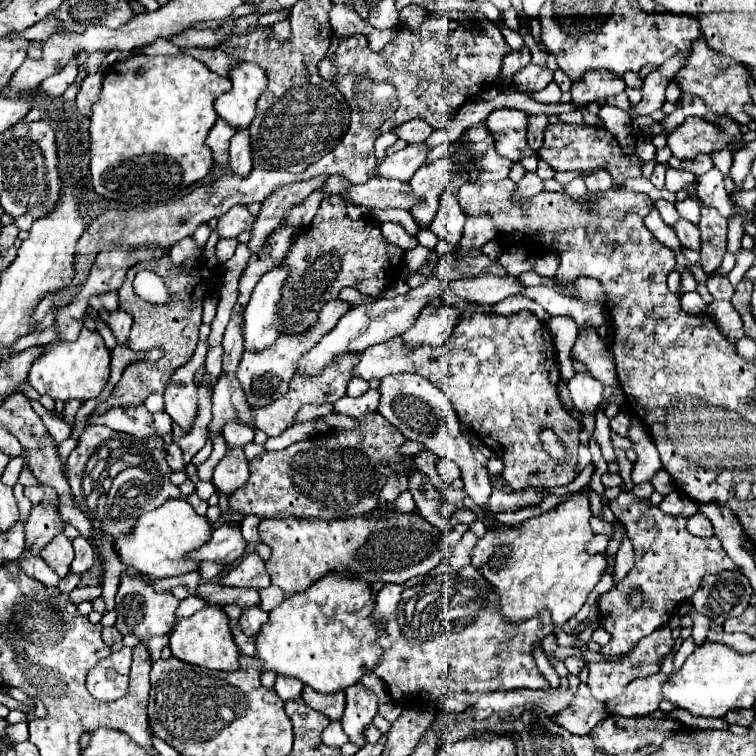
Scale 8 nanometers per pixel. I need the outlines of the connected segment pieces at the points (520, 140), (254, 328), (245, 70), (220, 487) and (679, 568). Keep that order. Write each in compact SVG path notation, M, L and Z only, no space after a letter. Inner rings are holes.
M500 108L488 116L486 126L496 140L496 152L500 156L506 156L516 162L524 156L534 154L534 150L528 146L526 140L526 132L528 132L526 128L530 116L532 114L516 108Z
M272 268L256 284L248 308L244 310L242 324L244 350L252 352L266 350L278 338L282 322L276 318L276 304L280 300L286 276L288 276L286 268Z
M240 62L230 72L230 82L230 92L214 102L214 110L222 120L232 124L234 130L244 130L252 124L256 102L264 88L268 88L268 80L258 64Z
M230 450L220 460L220 464L214 468L212 484L216 486L218 492L230 496L238 488L244 488L244 484L248 482L248 476L250 476L248 474L248 460L240 452Z
M652 506L652 524L646 520L644 530L628 532L628 538L634 548L634 566L628 572L628 576L618 584L618 588L614 588L614 592L598 598L600 626L612 636L610 642L602 648L604 654L626 654L644 636L664 626L676 614L676 606L692 598L692 594L700 586L702 576L720 574L722 570L736 570L734 562L724 552L722 542L716 536L708 538L692 536L686 530L684 516L668 516L654 506ZM630 588L640 588L644 592L642 608L634 610L628 606L626 594Z

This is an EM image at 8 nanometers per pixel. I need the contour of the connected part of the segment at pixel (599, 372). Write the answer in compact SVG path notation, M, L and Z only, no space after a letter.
M588 328L586 334L578 336L572 352L576 354L576 358L580 362L584 362L588 366L590 374L596 380L600 380L604 384L610 384L610 386L618 384L612 352L610 352L610 348L604 344L604 340L594 330Z

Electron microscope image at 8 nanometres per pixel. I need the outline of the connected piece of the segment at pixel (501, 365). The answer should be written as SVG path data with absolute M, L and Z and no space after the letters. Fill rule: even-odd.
M465 310L444 346L424 346L412 352L400 338L392 338L366 348L352 376L370 382L372 378L382 380L398 372L416 372L448 396L458 420L466 422L490 450L502 452L498 454L504 462L502 478L512 490L524 490L528 486L566 486L576 478L580 424L560 406L556 348L552 336L548 336L546 324L530 310L508 316ZM542 428L552 428L566 444L568 454L562 462L552 460L544 452L538 440Z

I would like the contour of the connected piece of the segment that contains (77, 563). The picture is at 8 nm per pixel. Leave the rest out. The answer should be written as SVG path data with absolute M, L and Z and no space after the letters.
M76 538L76 540L72 540L72 544L74 544L76 556L74 556L74 562L72 562L70 570L72 570L74 574L84 574L84 572L94 564L92 546L90 546L90 542L84 540L84 538Z

